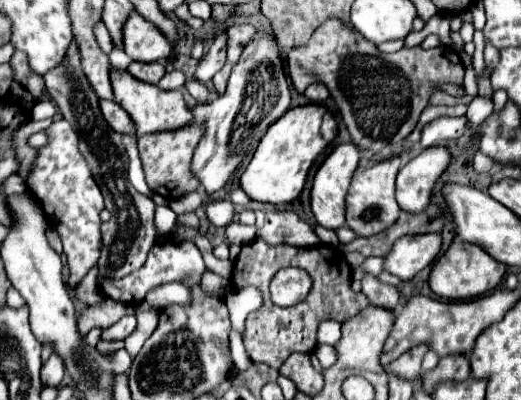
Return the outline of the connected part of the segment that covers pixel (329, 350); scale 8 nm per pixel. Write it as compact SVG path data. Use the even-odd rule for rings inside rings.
M320 345L318 347L315 350L315 355L320 359L322 367L331 367L337 360L336 349L331 345Z

